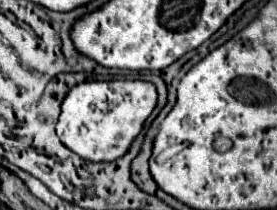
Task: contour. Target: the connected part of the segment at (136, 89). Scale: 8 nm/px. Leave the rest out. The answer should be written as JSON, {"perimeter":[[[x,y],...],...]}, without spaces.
{"perimeter":[[[142,80],[76,84],[60,106],[56,134],[66,148],[90,162],[112,162],[124,156],[156,106],[156,88]]]}

